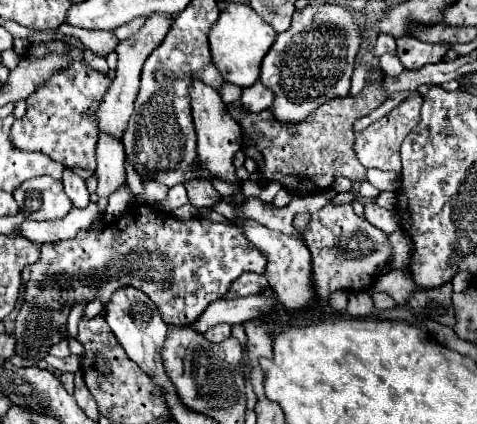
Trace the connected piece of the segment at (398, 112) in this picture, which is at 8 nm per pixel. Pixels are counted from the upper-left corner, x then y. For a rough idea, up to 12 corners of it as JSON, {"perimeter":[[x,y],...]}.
{"perimeter":[[412,92],[356,134],[362,166],[400,172],[400,144],[420,122]]}

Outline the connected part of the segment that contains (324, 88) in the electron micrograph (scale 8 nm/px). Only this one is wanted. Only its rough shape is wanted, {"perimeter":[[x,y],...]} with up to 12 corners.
{"perimeter":[[344,6],[296,10],[262,60],[274,118],[348,96],[360,28]]}

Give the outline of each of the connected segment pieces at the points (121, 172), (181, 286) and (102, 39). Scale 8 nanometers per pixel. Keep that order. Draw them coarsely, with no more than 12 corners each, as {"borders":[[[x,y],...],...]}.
{"borders":[[[100,132],[98,194],[110,196],[126,182],[124,146]],[[130,206],[42,244],[22,280],[118,286],[190,326],[264,254],[232,222]],[[63,23],[56,33],[76,36],[96,56],[106,58],[118,44],[112,32]]]}

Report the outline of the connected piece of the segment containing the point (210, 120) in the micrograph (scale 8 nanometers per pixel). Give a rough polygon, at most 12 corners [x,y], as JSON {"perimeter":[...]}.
{"perimeter":[[190,86],[198,160],[236,186],[232,206],[248,200],[232,164],[240,124],[214,88]]}

